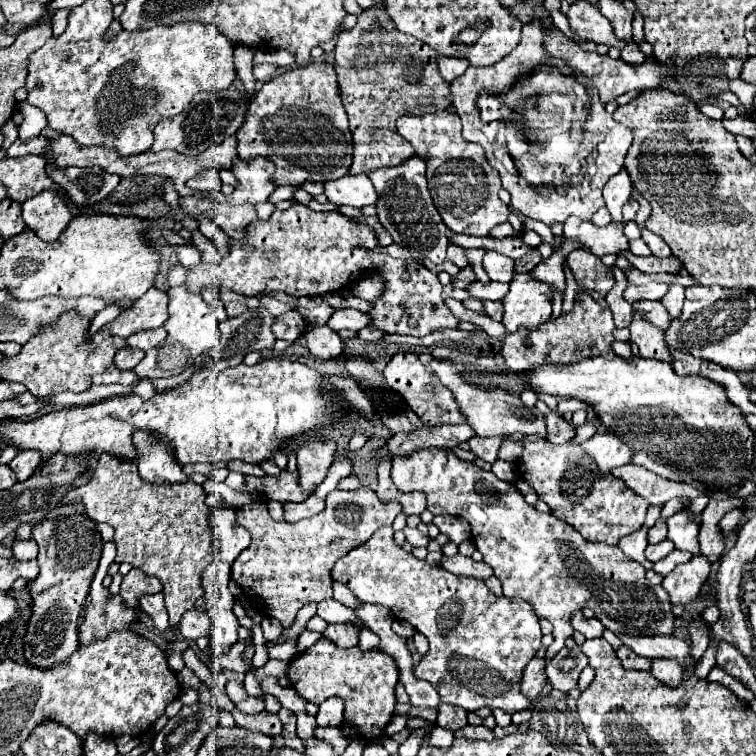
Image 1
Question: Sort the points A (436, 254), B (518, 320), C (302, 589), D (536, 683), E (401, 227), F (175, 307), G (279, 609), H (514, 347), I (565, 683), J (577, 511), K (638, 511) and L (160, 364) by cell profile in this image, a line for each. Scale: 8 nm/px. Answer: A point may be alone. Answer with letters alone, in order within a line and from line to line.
A E
B
C G
D
F L
H
I
J K

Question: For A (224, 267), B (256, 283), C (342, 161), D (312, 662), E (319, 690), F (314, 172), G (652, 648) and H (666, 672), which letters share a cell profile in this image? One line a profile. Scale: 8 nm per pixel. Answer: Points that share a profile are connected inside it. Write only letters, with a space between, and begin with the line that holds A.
A B
C F
D E
G
H

